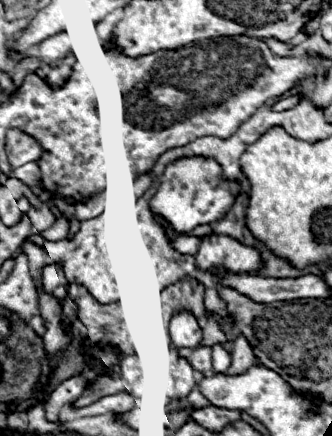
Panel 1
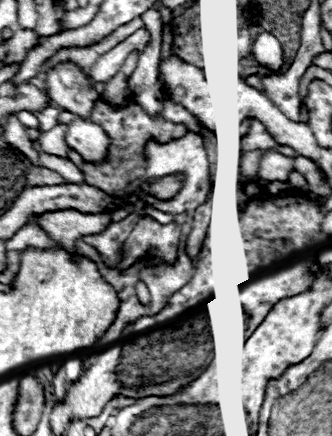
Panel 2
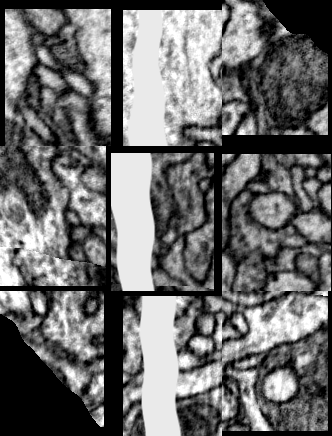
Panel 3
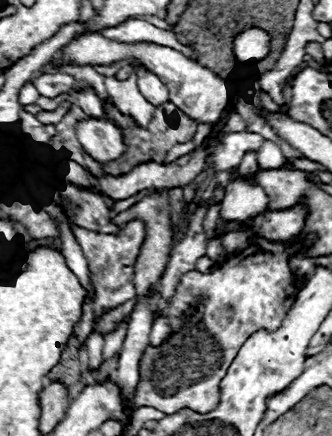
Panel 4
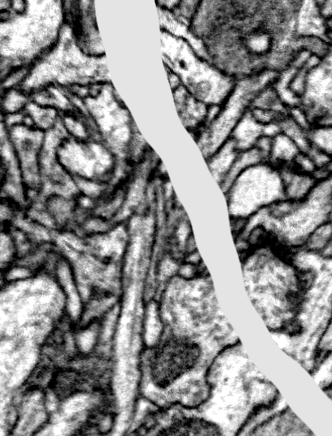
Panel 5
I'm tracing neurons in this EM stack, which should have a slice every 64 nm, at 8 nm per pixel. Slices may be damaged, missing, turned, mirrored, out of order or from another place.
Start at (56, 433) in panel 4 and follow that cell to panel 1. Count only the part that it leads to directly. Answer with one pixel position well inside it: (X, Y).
(94, 129)

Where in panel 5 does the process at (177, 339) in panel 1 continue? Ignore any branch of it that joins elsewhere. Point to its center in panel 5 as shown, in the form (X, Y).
(89, 160)

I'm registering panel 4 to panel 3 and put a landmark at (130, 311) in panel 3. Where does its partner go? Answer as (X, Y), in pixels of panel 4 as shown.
(263, 210)

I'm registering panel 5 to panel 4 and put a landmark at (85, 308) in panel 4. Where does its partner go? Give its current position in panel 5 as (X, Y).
(74, 313)

